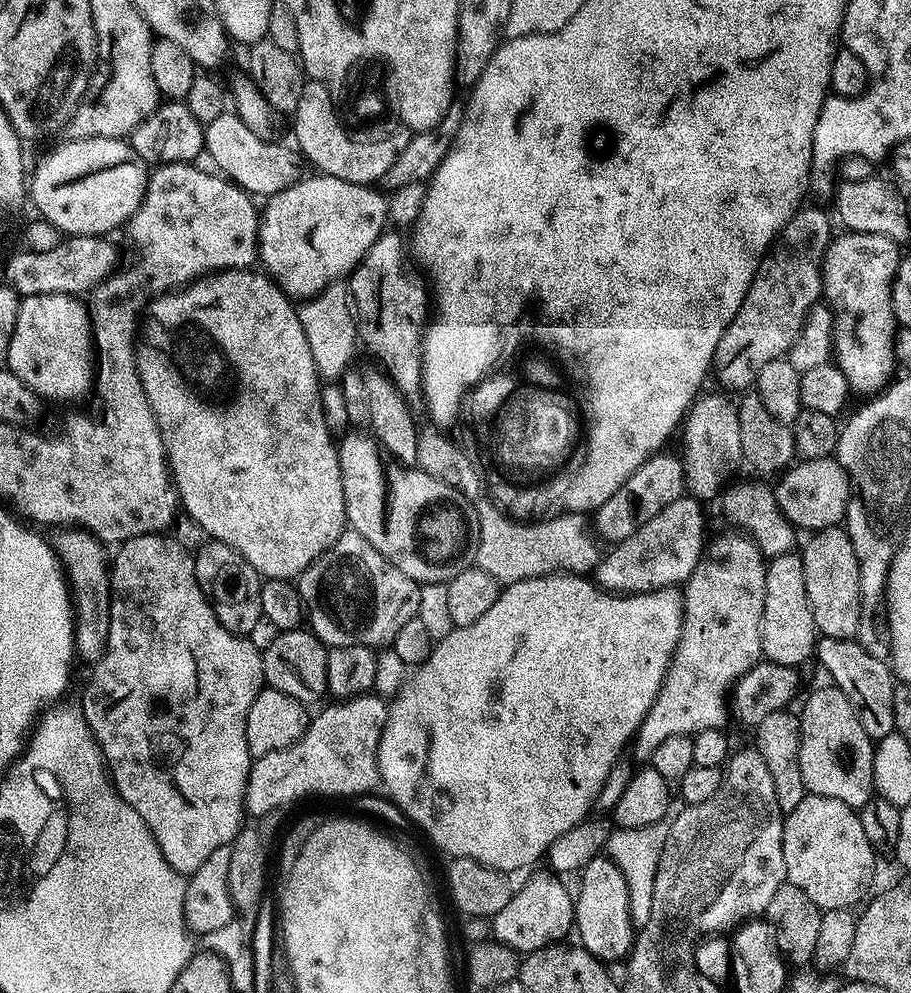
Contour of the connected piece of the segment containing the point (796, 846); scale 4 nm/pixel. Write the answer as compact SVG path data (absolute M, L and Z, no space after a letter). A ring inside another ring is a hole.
M805 794L796 809L785 815L782 858L786 862L787 883L798 886L810 902L829 912L852 908L865 899L864 891L872 880L878 854L862 831L857 809L838 802L838 798Z

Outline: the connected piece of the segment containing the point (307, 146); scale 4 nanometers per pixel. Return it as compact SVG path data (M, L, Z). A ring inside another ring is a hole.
M308 80L302 86L298 106L290 116L292 128L296 131L297 145L295 144L295 147L303 159L305 156L316 167L313 169L317 173L342 178L342 182L375 185L382 178L382 174L386 174L386 170L394 166L398 154L406 146L406 142L410 142L413 133L400 126L389 140L368 140L365 144L360 140L355 140L340 125L341 113L337 105L332 103L328 89L325 84L320 84L317 80Z

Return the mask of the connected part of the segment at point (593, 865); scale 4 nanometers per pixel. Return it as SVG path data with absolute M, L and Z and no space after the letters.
M606 854L595 856L580 874L580 888L575 897L574 905L574 928L580 936L581 947L587 949L597 960L611 964L610 962L621 958L625 959L635 945L634 922L631 918L631 904L629 902L628 883L621 868Z

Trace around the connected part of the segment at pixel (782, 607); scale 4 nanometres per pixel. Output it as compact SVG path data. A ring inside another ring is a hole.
M783 552L767 561L766 598L762 610L760 646L763 655L773 664L796 668L813 659L818 633L810 602L806 598L806 578L802 570L803 555Z

